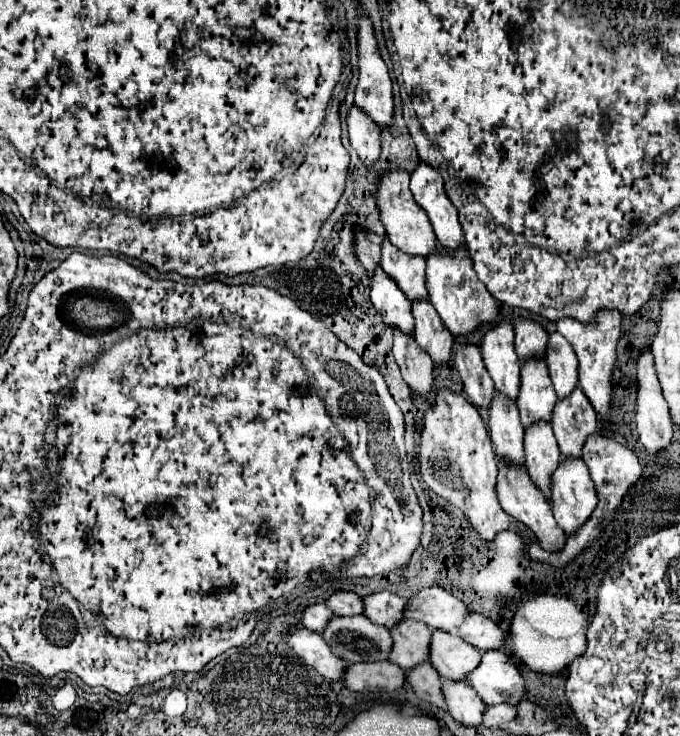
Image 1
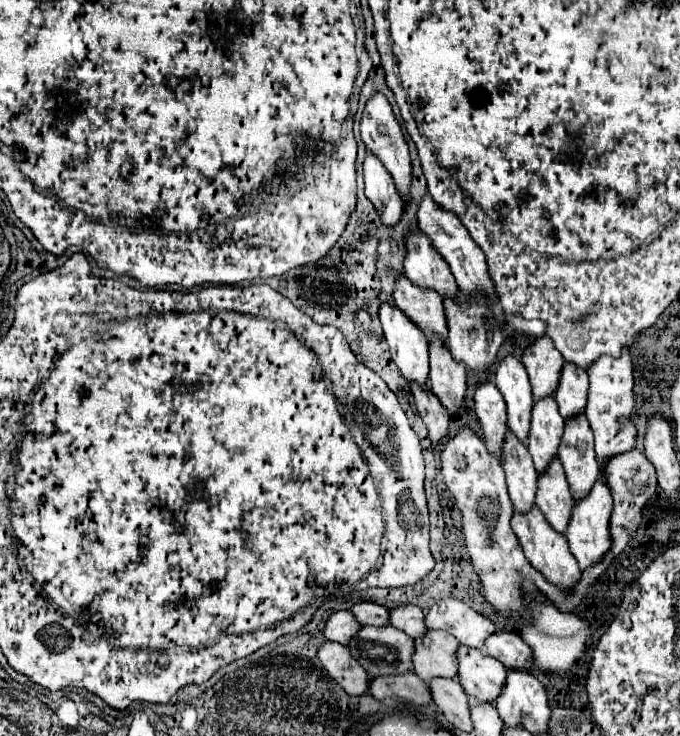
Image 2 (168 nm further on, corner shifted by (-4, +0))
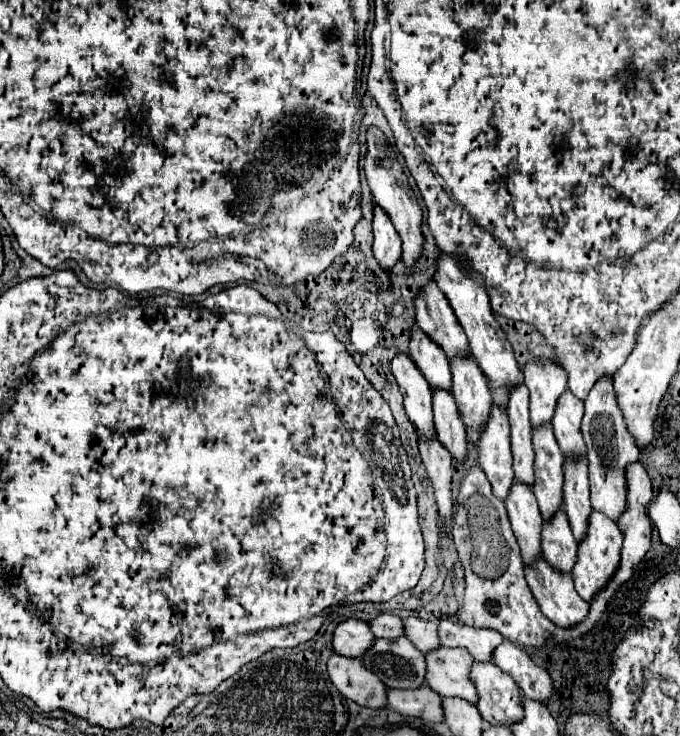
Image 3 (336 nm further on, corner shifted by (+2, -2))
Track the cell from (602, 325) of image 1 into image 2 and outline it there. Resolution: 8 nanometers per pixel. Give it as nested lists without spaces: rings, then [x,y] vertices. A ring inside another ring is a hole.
[[[625,349],[625,353],[621,357],[601,357],[601,361],[597,361],[597,365],[593,365],[593,369],[589,369],[589,403],[585,409],[585,415],[589,419],[591,431],[595,435],[595,451],[597,451],[597,461],[599,461],[599,479],[605,483],[603,479],[603,467],[609,459],[613,459],[619,453],[627,453],[631,449],[635,449],[635,439],[637,439],[637,427],[633,423],[633,365],[631,365],[631,355]]]

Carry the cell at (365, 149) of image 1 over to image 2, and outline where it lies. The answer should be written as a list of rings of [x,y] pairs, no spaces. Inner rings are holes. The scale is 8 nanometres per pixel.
[[[367,153],[363,163],[363,177],[365,177],[365,195],[375,205],[375,211],[385,227],[395,227],[401,219],[403,205],[401,197],[397,197],[397,189],[393,185],[393,179],[389,179],[389,173],[385,173],[385,167]]]

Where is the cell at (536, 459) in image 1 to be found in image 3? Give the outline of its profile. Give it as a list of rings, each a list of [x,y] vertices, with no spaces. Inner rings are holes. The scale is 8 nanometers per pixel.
[[[559,509],[555,513],[555,519],[551,519],[551,523],[543,521],[543,557],[559,571],[567,571],[571,573],[573,563],[575,563],[575,555],[577,555],[577,541],[571,535],[571,527],[567,521],[567,515],[563,509]]]

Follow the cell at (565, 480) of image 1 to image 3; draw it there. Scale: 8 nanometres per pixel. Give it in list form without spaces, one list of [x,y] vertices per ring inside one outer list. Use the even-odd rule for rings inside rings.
[[[593,509],[589,525],[587,525],[587,535],[583,537],[583,541],[579,541],[577,561],[573,567],[575,589],[585,601],[591,601],[591,597],[599,589],[603,589],[607,585],[607,581],[611,579],[611,575],[615,573],[615,569],[619,565],[619,555],[621,555],[621,543],[623,543],[623,535],[621,535],[619,527],[615,523],[611,523],[611,519],[607,519],[607,515]]]

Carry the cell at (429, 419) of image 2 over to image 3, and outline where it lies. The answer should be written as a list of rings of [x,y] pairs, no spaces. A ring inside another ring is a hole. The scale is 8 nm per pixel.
[[[419,439],[419,453],[427,467],[429,479],[435,487],[435,499],[439,505],[439,515],[443,523],[447,523],[453,515],[453,501],[451,501],[451,475],[453,475],[453,459],[451,453],[443,447],[443,443],[431,439],[431,443],[423,443]]]

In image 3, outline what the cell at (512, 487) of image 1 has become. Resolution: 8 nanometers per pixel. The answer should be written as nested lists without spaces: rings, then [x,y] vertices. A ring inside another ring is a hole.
[[[539,555],[535,567],[525,567],[525,579],[543,615],[561,627],[571,627],[585,619],[589,603],[573,587],[571,573],[561,573]]]

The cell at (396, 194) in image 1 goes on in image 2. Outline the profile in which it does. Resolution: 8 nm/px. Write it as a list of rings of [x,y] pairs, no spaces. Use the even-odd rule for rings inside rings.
[[[417,231],[407,237],[409,241],[409,253],[405,259],[405,275],[413,285],[433,289],[437,291],[443,301],[451,299],[453,303],[461,303],[461,293],[457,289],[457,283],[453,281],[453,275],[449,273],[449,267],[437,253],[433,253],[429,239]]]

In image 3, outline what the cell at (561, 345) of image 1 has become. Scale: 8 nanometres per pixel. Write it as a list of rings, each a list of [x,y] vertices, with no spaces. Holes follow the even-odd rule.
[[[567,389],[555,407],[555,415],[551,419],[555,439],[565,453],[565,457],[585,455],[585,441],[581,435],[581,417],[583,417],[583,401],[571,395]]]

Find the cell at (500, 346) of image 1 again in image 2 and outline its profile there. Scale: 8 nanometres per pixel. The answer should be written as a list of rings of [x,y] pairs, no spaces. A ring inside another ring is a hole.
[[[507,355],[497,365],[495,385],[507,403],[509,431],[521,443],[527,443],[529,425],[531,425],[533,395],[531,395],[531,383],[529,383],[529,377],[525,373],[523,363],[519,359],[515,359],[513,355]]]

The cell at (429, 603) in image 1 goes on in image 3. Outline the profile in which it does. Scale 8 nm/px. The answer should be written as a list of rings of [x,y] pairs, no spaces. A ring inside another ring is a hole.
[[[441,615],[439,641],[445,647],[467,647],[475,661],[491,661],[491,653],[503,641],[503,637],[493,629],[465,625],[455,615]]]

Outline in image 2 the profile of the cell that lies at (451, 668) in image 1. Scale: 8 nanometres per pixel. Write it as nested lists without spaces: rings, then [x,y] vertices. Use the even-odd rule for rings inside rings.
[[[465,647],[457,651],[457,661],[459,661],[457,679],[463,685],[465,693],[471,699],[475,699],[475,703],[495,705],[497,697],[505,687],[507,677],[505,665],[479,649]]]

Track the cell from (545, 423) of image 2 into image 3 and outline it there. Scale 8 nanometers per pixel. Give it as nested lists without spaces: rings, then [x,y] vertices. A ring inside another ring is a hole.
[[[551,423],[533,429],[533,449],[535,449],[535,483],[533,491],[541,509],[543,519],[549,519],[559,511],[563,503],[563,453],[555,443]]]

